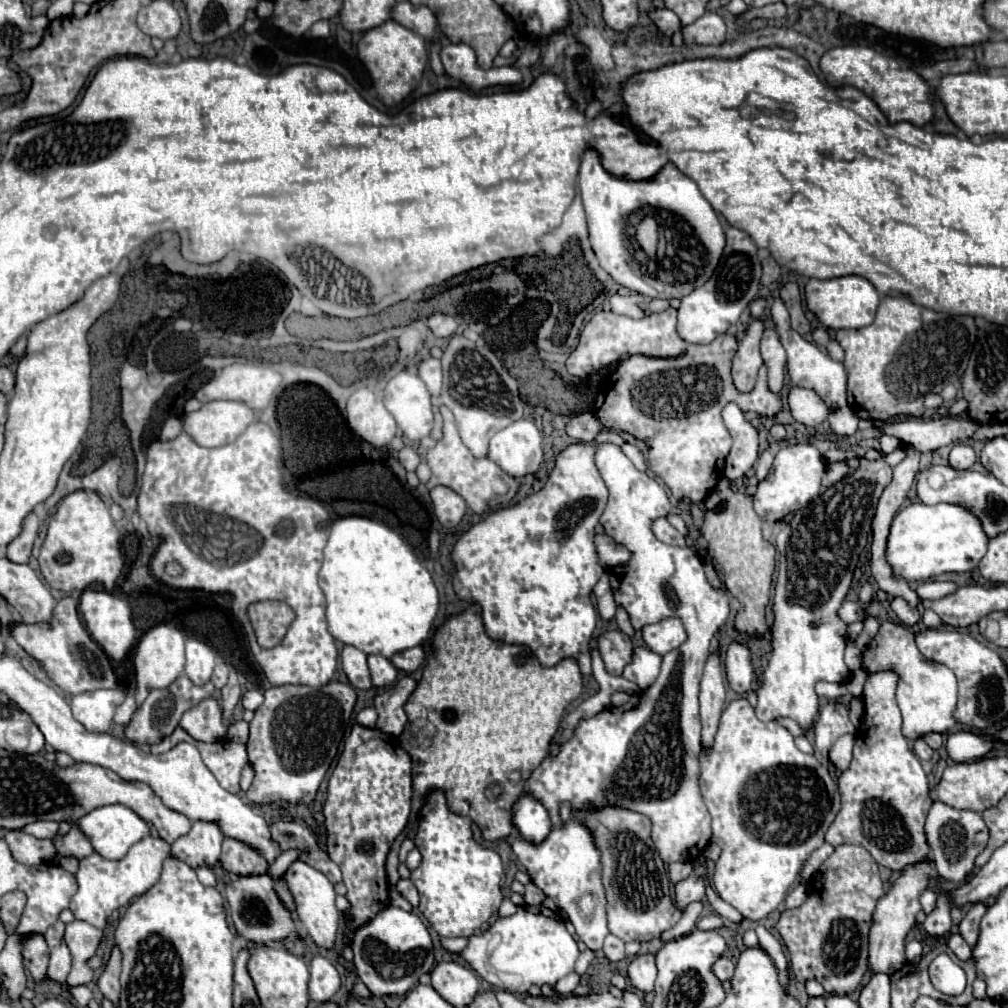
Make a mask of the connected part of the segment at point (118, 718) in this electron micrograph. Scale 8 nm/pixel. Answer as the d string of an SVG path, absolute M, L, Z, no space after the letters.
M132 695L126 697L126 701L116 709L116 715L114 715L114 723L118 725L128 725L130 719L132 719L132 713L136 711L136 701Z

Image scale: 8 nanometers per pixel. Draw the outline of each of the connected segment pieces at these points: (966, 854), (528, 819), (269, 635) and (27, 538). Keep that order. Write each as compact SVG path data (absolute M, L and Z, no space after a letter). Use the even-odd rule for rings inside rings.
M934 801L926 817L926 837L928 837L928 845L932 847L932 859L938 875L946 881L960 883L972 873L976 855L982 853L986 847L988 827L982 815L976 811L958 811L942 801Z
M522 795L516 801L512 821L520 829L520 835L532 843L542 843L550 833L550 817L546 809L528 795Z
M260 601L248 607L248 615L258 633L258 645L264 649L272 649L282 643L286 629L294 621L294 609L282 601Z
M30 513L30 515L24 519L24 529L22 529L22 533L8 545L8 549L6 549L6 559L8 559L8 561L14 561L14 563L28 563L36 533L38 533L38 519L36 519L34 513Z

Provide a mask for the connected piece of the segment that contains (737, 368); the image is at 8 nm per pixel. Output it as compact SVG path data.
M754 319L734 355L732 377L734 377L734 385L740 391L750 391L756 383L756 373L762 367L762 355L760 355L762 333L764 333L764 321Z

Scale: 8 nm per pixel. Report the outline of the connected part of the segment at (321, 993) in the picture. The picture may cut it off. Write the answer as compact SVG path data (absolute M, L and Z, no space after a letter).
M316 955L310 963L310 999L324 1003L338 993L340 985L340 973L334 963L322 955Z

